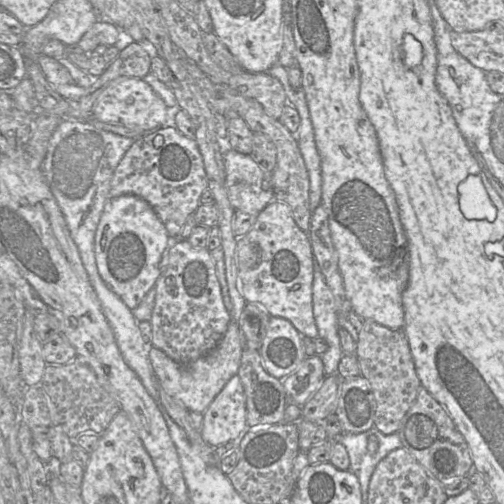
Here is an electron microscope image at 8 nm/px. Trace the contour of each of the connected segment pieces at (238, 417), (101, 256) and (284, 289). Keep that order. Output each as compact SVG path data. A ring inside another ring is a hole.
M233 375L203 413L200 434L211 447L243 437L248 430L247 409L241 378Z
M126 194L107 200L95 236L96 264L102 279L131 310L140 304L150 289L155 288L171 242L165 225L144 199Z
M273 200L256 215L252 228L237 239L236 262L240 290L247 303L260 305L272 317L287 319L301 336L318 337L312 307L312 247L308 233L298 227L286 203Z

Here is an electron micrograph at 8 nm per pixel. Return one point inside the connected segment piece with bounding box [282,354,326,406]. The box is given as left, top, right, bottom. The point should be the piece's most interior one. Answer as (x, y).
(300, 385)

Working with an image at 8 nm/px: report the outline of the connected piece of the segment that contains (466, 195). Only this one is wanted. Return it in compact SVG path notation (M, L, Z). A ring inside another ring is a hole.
M469 175L458 186L459 207L463 216L469 220L496 219L497 211L478 175Z

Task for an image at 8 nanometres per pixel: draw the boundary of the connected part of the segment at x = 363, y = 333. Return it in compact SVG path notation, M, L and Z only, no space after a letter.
M363 320L356 341L355 355L361 375L369 381L376 400L374 427L383 434L397 432L421 386L403 329L390 329L375 321Z

